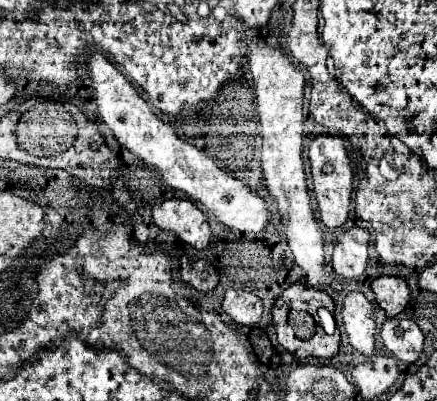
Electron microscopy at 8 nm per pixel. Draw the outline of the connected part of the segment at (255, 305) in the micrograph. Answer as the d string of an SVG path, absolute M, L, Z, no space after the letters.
M228 289L222 309L240 325L254 325L262 317L262 301L248 289Z

